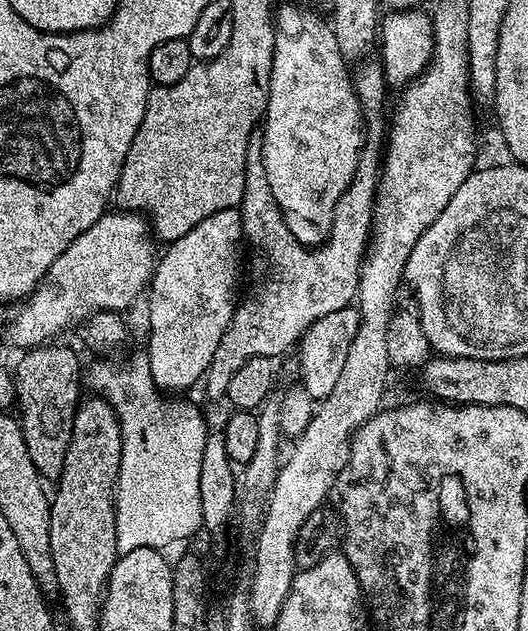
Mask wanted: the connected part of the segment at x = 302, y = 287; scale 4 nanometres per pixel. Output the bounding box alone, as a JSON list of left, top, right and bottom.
[203,61,387,400]

